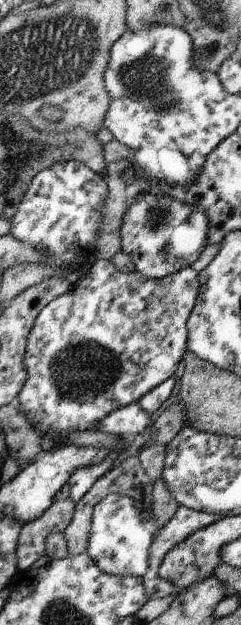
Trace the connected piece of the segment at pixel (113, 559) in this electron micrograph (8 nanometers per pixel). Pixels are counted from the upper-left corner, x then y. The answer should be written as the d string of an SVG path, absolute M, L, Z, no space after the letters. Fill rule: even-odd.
M111 493L94 506L86 552L103 572L123 577L142 577L148 572L154 538L141 519L127 495Z

